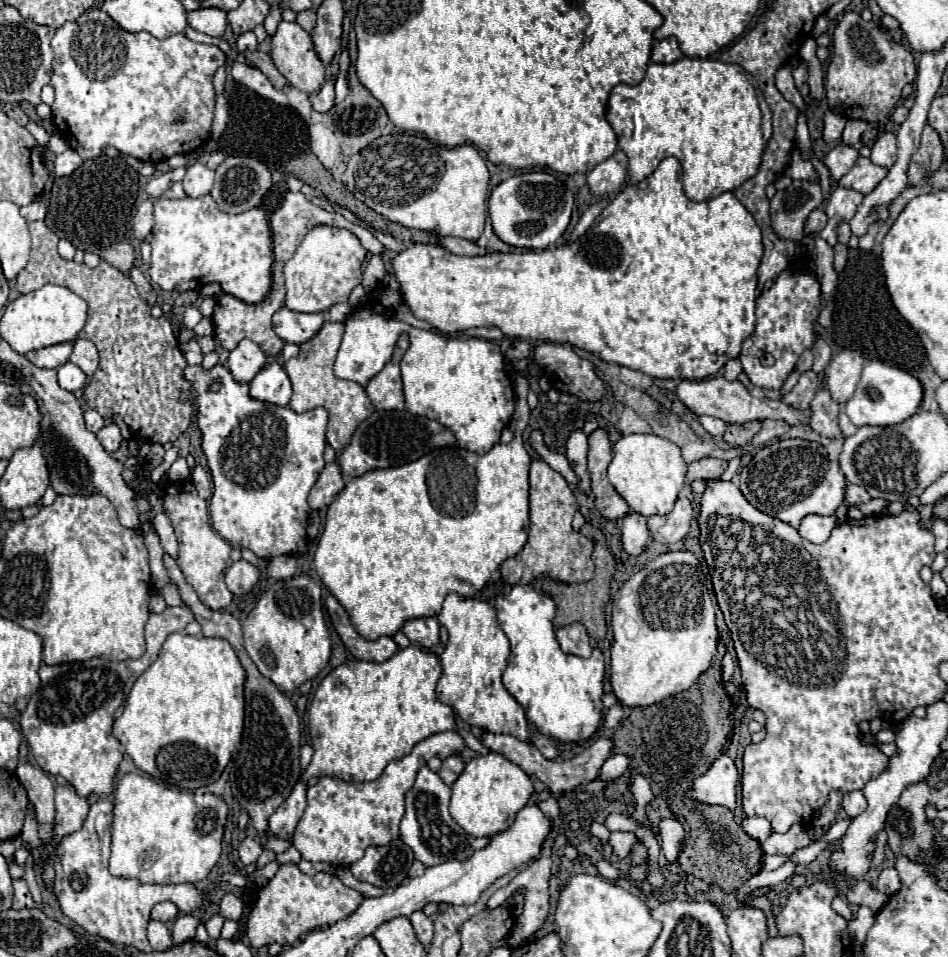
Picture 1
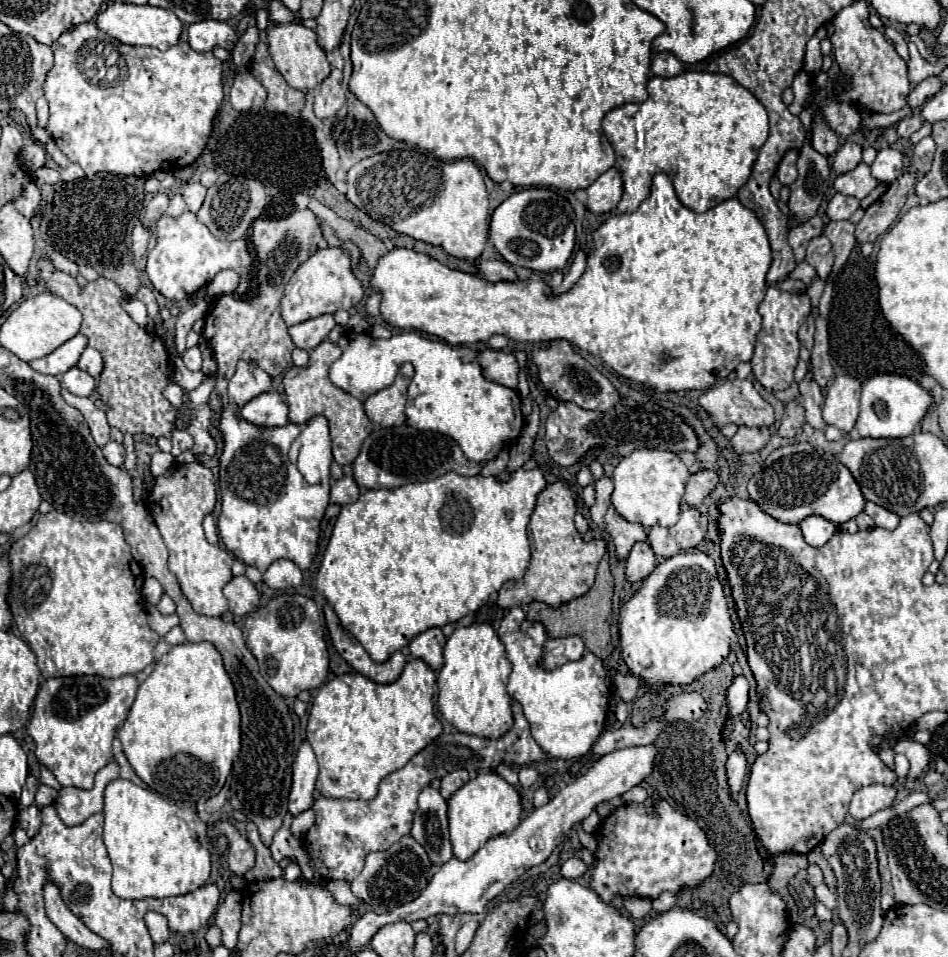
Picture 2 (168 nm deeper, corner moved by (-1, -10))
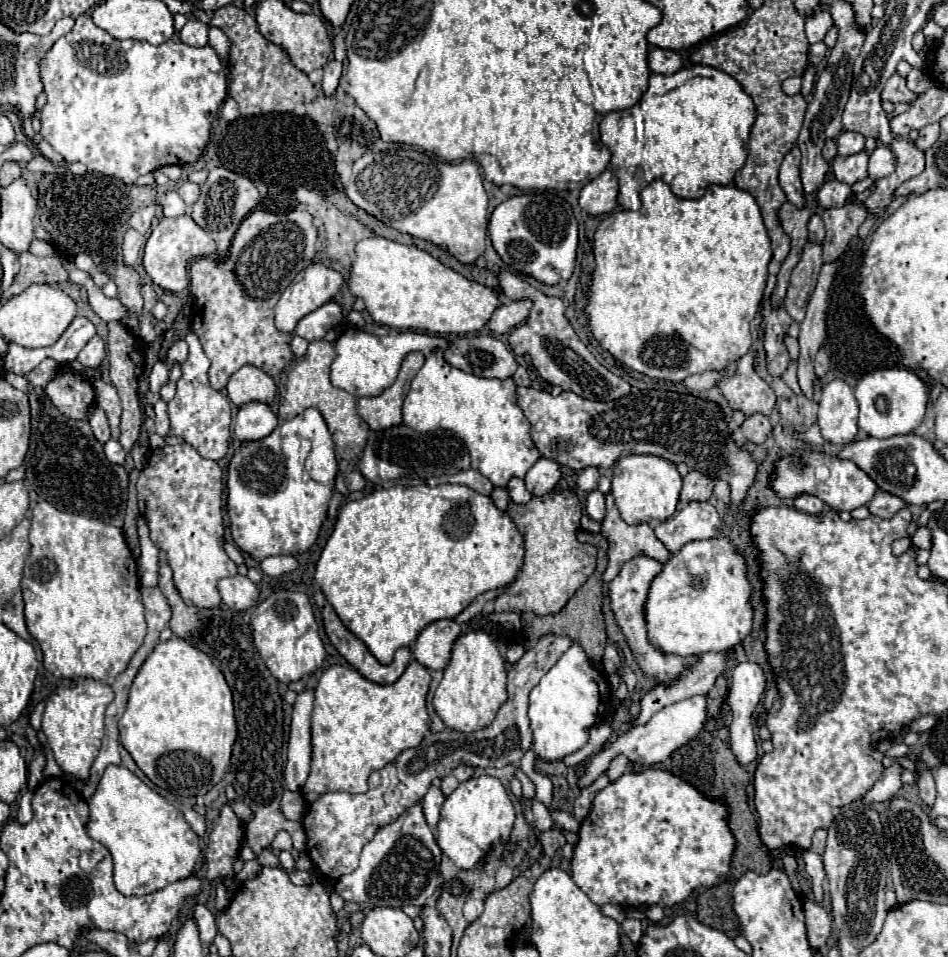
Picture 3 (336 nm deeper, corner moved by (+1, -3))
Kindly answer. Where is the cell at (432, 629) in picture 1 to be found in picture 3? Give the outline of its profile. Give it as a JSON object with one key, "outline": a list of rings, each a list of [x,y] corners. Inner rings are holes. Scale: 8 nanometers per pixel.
{"outline":[[[437,620],[429,624],[415,640],[415,660],[429,670],[445,670],[451,660],[451,648],[461,632],[463,626],[455,620]]]}

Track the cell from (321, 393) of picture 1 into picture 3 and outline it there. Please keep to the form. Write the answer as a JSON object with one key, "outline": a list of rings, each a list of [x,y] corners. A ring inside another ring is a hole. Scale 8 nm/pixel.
{"outline":[[[325,340],[311,342],[305,356],[299,358],[297,364],[291,368],[291,372],[287,376],[287,384],[280,384],[282,392],[277,416],[279,416],[279,420],[291,420],[293,416],[301,414],[307,408],[317,408],[329,426],[329,432],[331,432],[335,443],[337,458],[353,460],[353,458],[361,456],[365,442],[367,442],[369,428],[361,426],[363,420],[357,414],[355,396],[351,396],[349,392],[345,392],[341,388],[335,388],[329,382],[329,370],[331,370],[333,360],[335,360],[335,350],[333,350],[331,342],[325,342]]]}

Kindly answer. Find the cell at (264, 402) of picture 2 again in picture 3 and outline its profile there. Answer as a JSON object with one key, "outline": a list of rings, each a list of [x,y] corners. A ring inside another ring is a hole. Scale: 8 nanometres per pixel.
{"outline":[[[251,402],[239,408],[233,436],[239,442],[251,442],[261,440],[269,436],[277,428],[279,420],[273,414],[273,410],[263,402]]]}

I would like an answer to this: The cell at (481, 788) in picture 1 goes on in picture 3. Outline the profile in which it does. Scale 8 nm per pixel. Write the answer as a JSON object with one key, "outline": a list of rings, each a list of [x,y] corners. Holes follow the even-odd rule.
{"outline":[[[479,776],[463,782],[443,804],[437,824],[437,844],[441,852],[461,870],[479,866],[493,844],[507,842],[513,830],[515,810],[503,784],[493,776]]]}

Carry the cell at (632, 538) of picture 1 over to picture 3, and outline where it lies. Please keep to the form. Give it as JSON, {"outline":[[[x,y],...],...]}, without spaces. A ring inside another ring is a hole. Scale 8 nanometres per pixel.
{"outline":[[[637,556],[637,558],[631,558],[629,562],[625,562],[619,570],[619,574],[609,582],[609,600],[611,600],[611,610],[613,610],[613,616],[617,620],[617,626],[621,628],[621,632],[625,634],[625,640],[635,656],[635,662],[639,664],[641,672],[649,678],[655,678],[659,684],[663,686],[669,686],[671,682],[679,680],[679,676],[691,668],[693,664],[697,664],[699,656],[677,656],[677,654],[665,654],[665,652],[659,652],[649,636],[647,636],[647,628],[645,628],[645,604],[647,604],[647,594],[649,594],[649,588],[651,588],[651,582],[653,578],[661,572],[661,564],[649,556]]]}

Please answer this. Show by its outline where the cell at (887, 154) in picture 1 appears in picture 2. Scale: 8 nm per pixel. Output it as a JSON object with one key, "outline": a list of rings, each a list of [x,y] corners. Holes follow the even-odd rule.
{"outline":[[[885,147],[877,153],[877,159],[871,165],[871,173],[881,183],[891,183],[903,175],[903,155],[897,149]]]}

